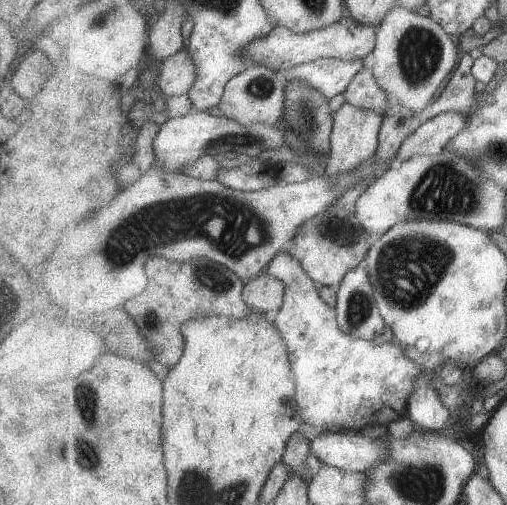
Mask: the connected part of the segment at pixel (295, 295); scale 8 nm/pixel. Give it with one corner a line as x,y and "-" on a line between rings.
285,250
270,261
265,271
282,279
286,285
284,304
273,318
288,345
288,354
297,384
296,400
305,423
320,430
352,432
367,425
388,425
391,421
406,417
408,401
416,386
416,379
424,374
425,368
408,357
401,345
393,345
387,340
375,345
373,340
356,338
350,333
341,331
336,308
331,307
321,297
319,285
309,277
302,263
296,257
287,254

